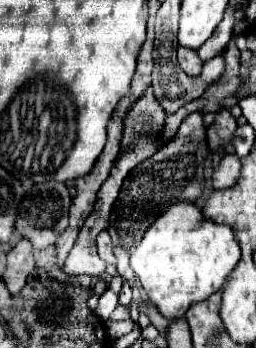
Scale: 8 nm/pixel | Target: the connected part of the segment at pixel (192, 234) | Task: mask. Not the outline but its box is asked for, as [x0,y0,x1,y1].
[130,204,240,320]

